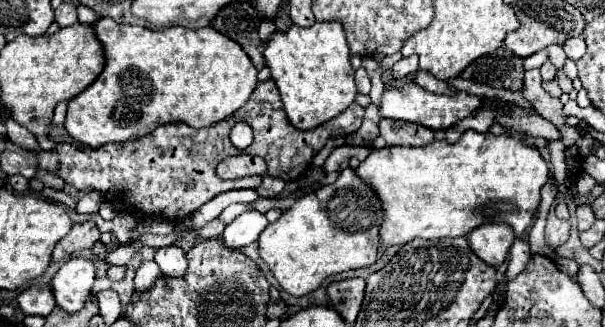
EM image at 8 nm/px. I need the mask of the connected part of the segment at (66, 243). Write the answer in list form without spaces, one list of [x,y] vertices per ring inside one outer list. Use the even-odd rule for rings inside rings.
[[[93,221],[73,225],[73,229],[57,243],[57,247],[53,251],[53,261],[67,259],[75,251],[81,251],[81,249],[91,249],[95,243],[99,243],[99,239],[101,239],[101,231],[97,229],[97,225]]]

